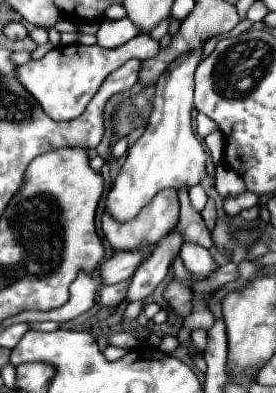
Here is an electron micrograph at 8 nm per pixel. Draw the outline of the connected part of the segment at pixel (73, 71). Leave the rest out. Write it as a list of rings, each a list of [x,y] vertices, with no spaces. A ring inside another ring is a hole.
[[[136,36],[114,50],[108,50],[102,46],[82,46],[82,44],[58,46],[50,50],[44,58],[18,66],[18,80],[40,102],[40,106],[52,120],[58,120],[58,122],[74,120],[86,110],[88,102],[94,98],[94,94],[98,92],[98,88],[102,86],[104,78],[110,72],[120,68],[130,58],[148,60],[148,58],[154,58],[158,52],[160,52],[160,44],[152,40],[150,36]]]

